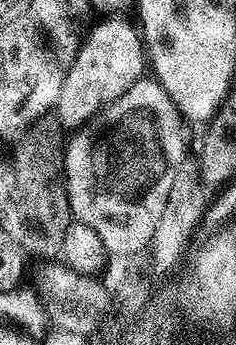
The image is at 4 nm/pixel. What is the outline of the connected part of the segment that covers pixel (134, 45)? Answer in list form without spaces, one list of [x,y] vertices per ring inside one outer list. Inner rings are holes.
[[[124,16],[104,17],[89,28],[88,35],[86,30],[81,37],[80,46],[64,74],[62,88],[56,97],[54,115],[68,132],[75,132],[91,122],[146,70],[146,51],[139,29],[133,23],[131,26]]]

